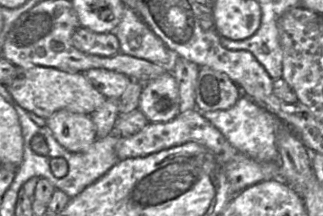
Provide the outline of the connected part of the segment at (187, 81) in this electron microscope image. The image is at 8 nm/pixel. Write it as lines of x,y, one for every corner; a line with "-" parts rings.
176,56
172,63
172,73
179,89
180,112
196,108
195,88
200,67
185,58

